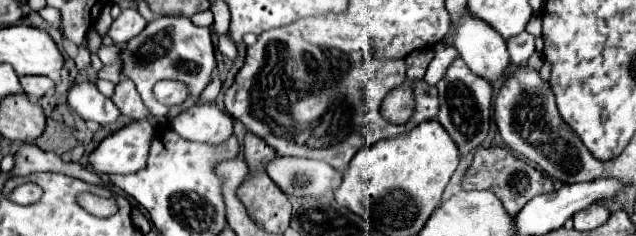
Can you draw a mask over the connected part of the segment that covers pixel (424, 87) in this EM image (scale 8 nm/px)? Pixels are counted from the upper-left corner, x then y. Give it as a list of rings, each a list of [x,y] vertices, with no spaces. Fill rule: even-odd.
[[[423,79],[415,81],[414,84],[415,114],[407,124],[401,124],[401,134],[413,130],[413,126],[421,124],[423,120],[435,120],[439,110],[437,100],[437,88],[429,86]]]

